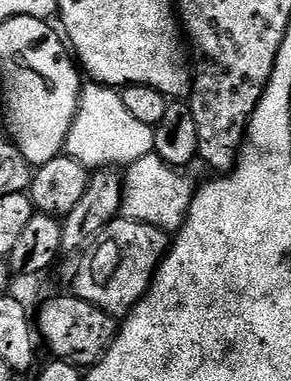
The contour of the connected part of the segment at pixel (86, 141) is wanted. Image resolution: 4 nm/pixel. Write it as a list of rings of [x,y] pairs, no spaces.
[[[90,81],[78,97],[78,112],[64,151],[91,169],[127,169],[140,158],[154,154],[154,128],[144,125],[128,110],[115,88]]]

